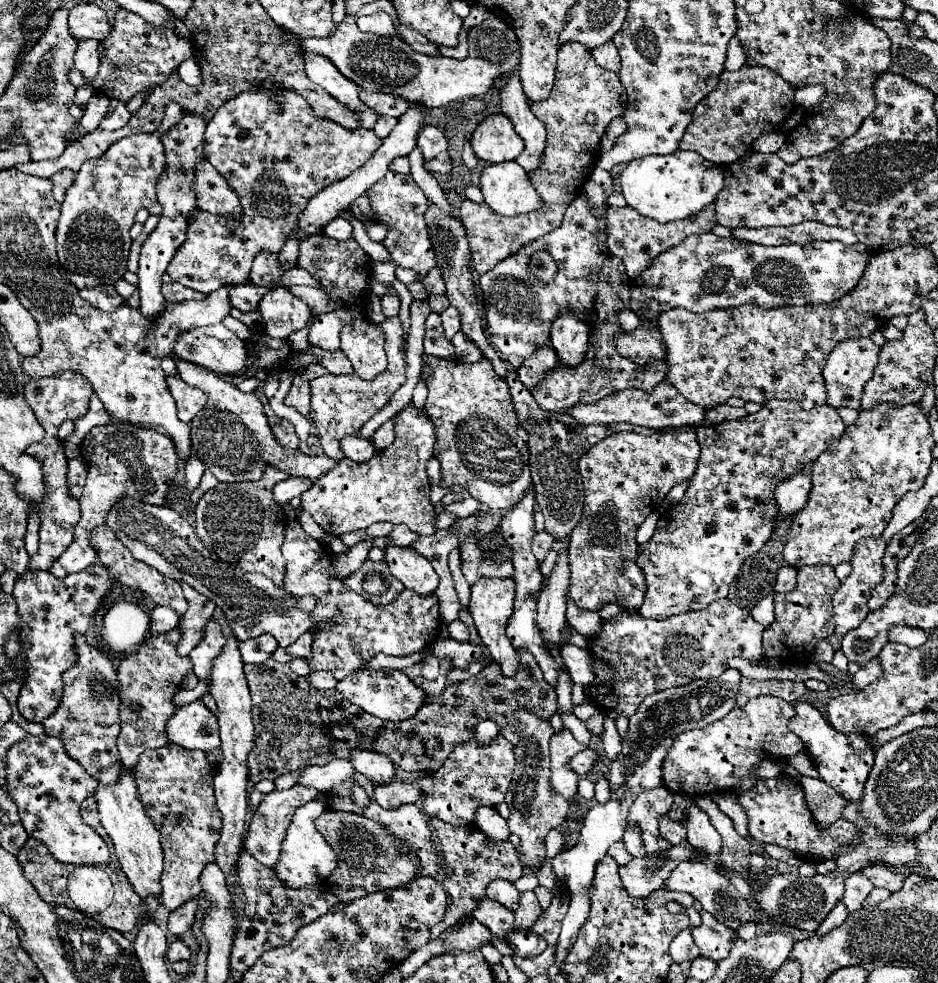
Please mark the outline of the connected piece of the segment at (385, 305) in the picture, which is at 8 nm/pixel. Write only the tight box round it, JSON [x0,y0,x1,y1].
[382,295,400,317]

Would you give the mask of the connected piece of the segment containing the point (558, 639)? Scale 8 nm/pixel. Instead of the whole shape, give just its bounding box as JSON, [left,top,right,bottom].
[536,543,568,647]

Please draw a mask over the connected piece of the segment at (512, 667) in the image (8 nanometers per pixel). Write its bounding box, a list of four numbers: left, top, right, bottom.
[468,577,516,675]

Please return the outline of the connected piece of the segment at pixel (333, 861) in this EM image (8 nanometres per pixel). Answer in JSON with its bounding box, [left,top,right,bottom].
[274,800,338,887]

